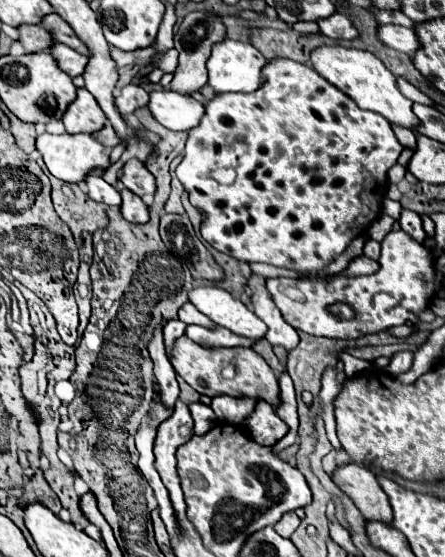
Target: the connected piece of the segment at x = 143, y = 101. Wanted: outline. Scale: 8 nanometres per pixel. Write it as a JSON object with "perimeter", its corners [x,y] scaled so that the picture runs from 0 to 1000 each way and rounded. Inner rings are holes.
{"perimeter":[[[294,147],[276,162],[263,165],[263,190],[267,190],[276,212],[285,212],[285,205],[299,201],[303,194],[330,190],[330,183],[335,183],[335,169],[312,147]]]}

